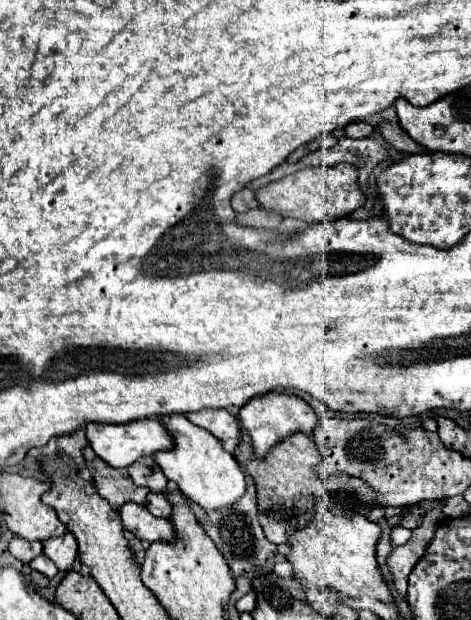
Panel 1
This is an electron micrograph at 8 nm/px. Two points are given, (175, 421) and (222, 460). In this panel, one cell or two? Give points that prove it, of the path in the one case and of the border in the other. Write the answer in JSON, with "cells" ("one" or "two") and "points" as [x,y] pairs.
{"cells":"one","points":[[195,439],[207,462]]}

